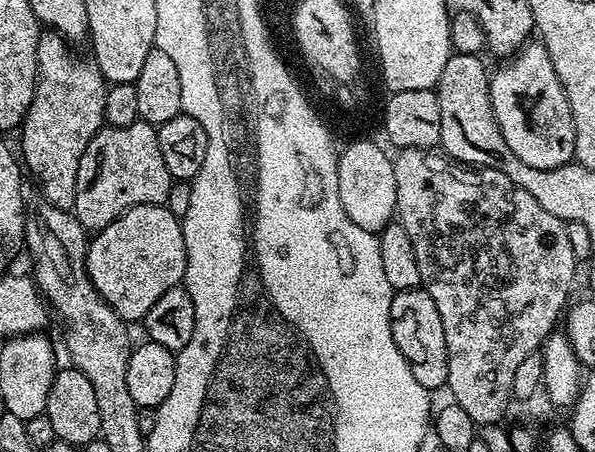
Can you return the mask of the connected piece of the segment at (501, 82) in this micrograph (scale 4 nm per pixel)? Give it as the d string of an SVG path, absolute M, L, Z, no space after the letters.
M528 41L519 51L502 63L499 71L490 75L491 103L497 124L501 128L501 136L505 136L505 144L513 148L513 156L533 168L552 170L558 166L566 166L575 157L575 129L573 116L569 108L569 100L565 96L565 88L561 80L557 80L557 72L553 68L553 60L549 60L549 52L542 41Z

